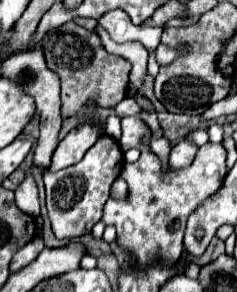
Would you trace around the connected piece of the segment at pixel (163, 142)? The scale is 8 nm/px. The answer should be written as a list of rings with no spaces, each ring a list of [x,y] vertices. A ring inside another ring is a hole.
[[[158,137],[158,139],[152,139],[150,141],[151,150],[160,157],[160,161],[162,161],[162,167],[164,169],[168,169],[168,155],[170,155],[170,149],[172,149],[172,145],[170,145],[170,141],[166,139],[166,137]]]

